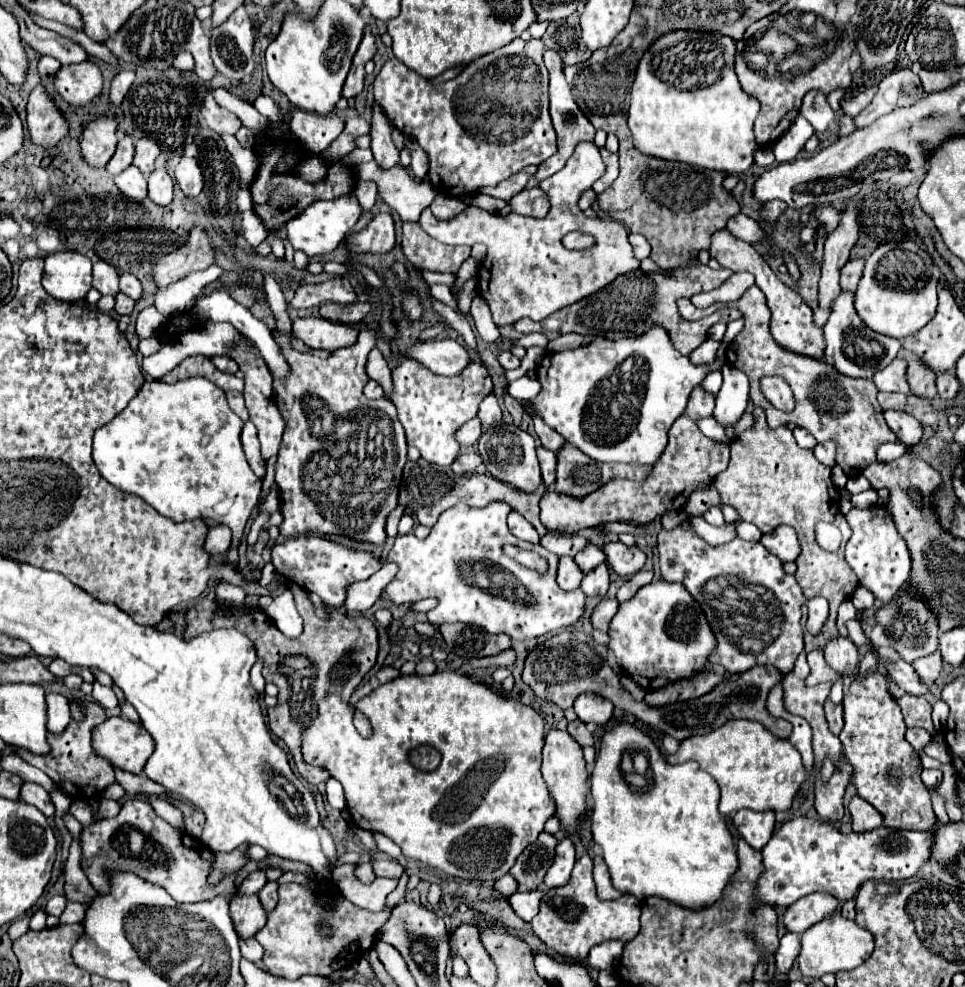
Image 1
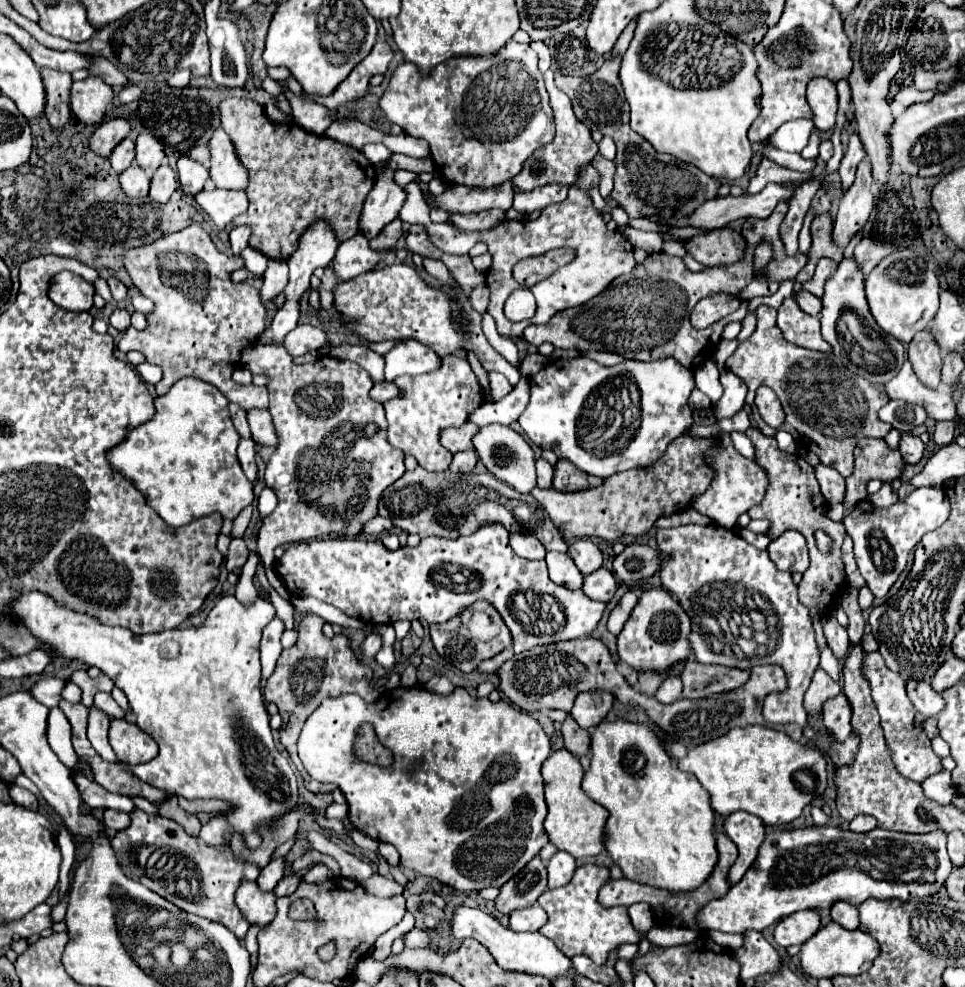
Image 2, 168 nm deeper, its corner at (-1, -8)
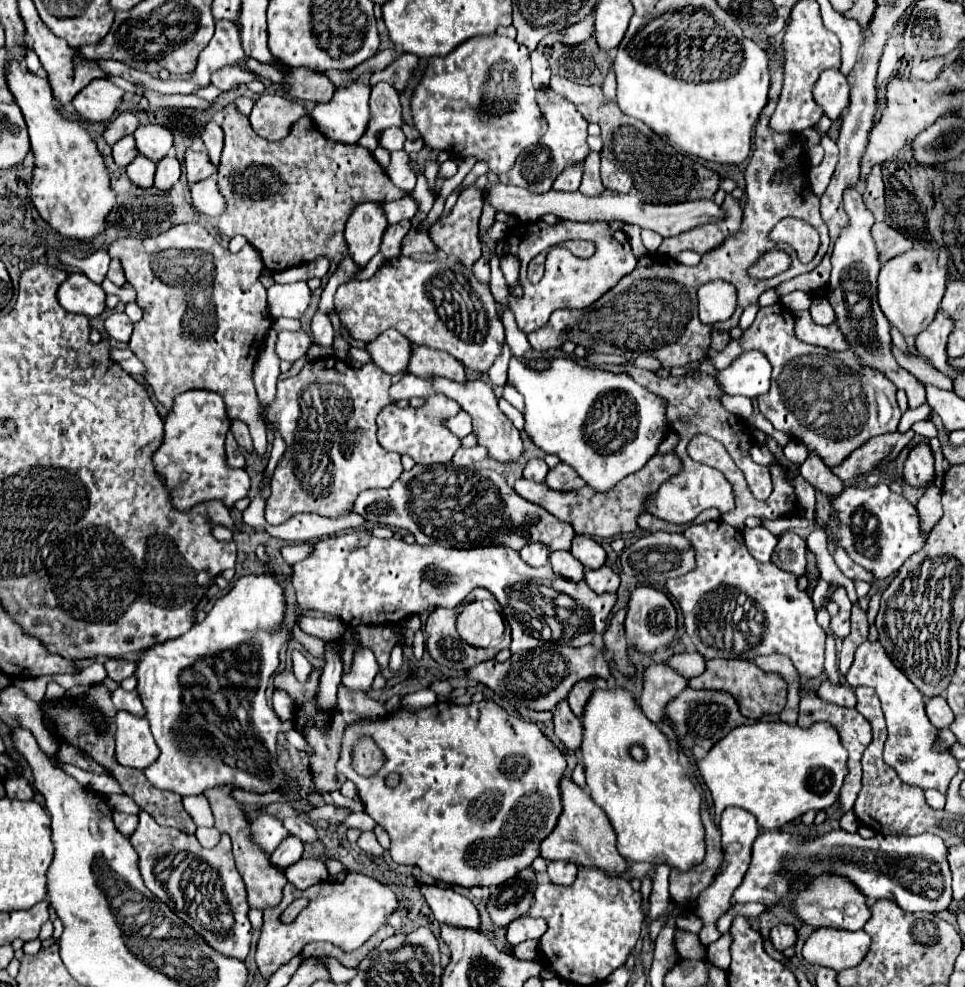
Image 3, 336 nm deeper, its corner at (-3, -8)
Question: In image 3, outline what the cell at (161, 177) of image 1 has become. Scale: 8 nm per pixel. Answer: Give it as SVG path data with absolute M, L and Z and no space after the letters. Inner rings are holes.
M170 154L170 156L162 158L158 162L158 166L156 166L156 182L154 182L154 186L158 190L166 192L178 182L178 178L180 178L180 162L176 160L176 156Z

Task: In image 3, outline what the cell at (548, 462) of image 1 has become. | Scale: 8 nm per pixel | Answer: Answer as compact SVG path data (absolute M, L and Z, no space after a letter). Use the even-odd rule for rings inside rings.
M530 460L524 468L524 476L528 480L534 480L534 482L544 482L546 480L546 474L548 474L548 466L544 460Z

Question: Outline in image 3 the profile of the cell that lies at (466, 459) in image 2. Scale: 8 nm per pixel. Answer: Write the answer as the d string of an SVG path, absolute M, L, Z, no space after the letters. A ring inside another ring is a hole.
M460 446L458 452L454 454L452 462L454 462L456 466L470 466L470 464L476 464L476 462L484 460L486 456L488 456L488 454L486 454L486 450L484 450L482 446L474 446L474 448L464 448L464 446Z

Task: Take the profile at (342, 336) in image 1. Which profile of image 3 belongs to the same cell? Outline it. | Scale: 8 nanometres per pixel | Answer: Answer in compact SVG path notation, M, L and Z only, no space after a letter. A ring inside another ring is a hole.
M304 330L280 332L278 342L276 342L276 350L278 350L280 360L288 360L288 362L302 358L310 346L312 346L312 338Z

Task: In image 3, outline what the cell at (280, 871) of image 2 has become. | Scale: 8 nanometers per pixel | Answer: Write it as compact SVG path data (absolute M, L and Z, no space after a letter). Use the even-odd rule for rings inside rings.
M288 836L286 842L282 842L282 846L278 846L278 850L270 856L270 862L272 862L272 866L276 866L278 870L286 870L288 866L292 866L294 862L300 860L302 850L304 850L304 844L302 844L298 838Z

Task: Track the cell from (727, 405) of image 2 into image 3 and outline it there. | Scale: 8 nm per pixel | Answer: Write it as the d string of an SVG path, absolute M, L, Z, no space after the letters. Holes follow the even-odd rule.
M750 350L736 358L726 370L716 370L707 359L691 362L683 367L672 368L673 376L683 376L690 370L706 372L716 378L724 394L742 394L756 398L770 388L770 362L762 352Z

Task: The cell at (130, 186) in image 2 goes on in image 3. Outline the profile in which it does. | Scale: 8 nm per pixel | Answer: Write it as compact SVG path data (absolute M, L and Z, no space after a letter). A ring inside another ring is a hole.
M136 156L134 162L126 166L128 178L140 188L150 188L154 184L154 172L156 172L156 164L144 156Z

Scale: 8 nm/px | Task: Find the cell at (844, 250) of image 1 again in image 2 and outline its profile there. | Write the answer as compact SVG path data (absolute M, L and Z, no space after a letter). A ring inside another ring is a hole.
M864 158L858 166L854 184L840 200L840 208L834 222L834 240L842 248L850 242L850 238L858 230L862 230L862 226L868 222L868 216L874 208L874 196L870 192L870 186L872 186L870 168L872 168L870 160Z

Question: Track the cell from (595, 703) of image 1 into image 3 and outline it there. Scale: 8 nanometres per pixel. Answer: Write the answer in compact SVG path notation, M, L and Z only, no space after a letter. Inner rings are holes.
M588 678L586 682L578 682L578 686L574 686L574 690L570 690L570 694L568 694L568 704L570 704L572 712L574 712L578 718L582 718L582 712L584 712L584 708L586 708L588 698L590 698L592 692L598 690L598 688L600 688L600 690L606 690L606 688L608 688L606 680L602 680L602 678Z

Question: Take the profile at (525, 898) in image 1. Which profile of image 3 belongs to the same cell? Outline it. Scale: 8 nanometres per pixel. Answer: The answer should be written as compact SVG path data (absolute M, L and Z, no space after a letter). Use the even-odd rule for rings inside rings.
M522 916L522 918L508 924L506 938L508 938L510 946L516 946L518 942L524 942L524 940L530 940L530 938L538 940L544 932L546 932L546 920L544 918Z

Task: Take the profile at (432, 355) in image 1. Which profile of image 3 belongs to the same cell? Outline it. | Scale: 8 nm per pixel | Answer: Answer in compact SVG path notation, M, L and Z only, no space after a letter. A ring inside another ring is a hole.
M386 330L366 348L376 366L388 374L398 374L408 368L412 358L412 342L396 330Z

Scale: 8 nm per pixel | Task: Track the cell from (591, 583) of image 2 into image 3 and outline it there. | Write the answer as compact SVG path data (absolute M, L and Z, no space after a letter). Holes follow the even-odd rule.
M602 566L596 570L586 570L584 580L596 594L614 594L620 586L618 574L612 572L608 566Z

